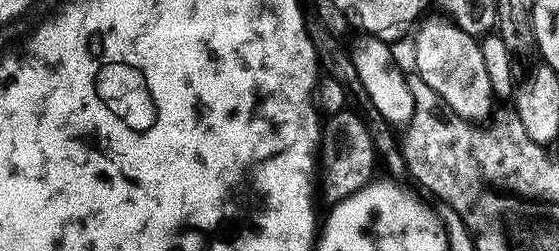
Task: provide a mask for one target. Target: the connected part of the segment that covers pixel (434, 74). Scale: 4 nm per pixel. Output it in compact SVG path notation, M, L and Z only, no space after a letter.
M423 19L417 25L418 36L413 37L413 67L416 75L442 99L447 108L451 108L458 116L478 118L474 116L482 115L496 98L485 69L481 46L475 37L456 26L453 20L441 19Z

